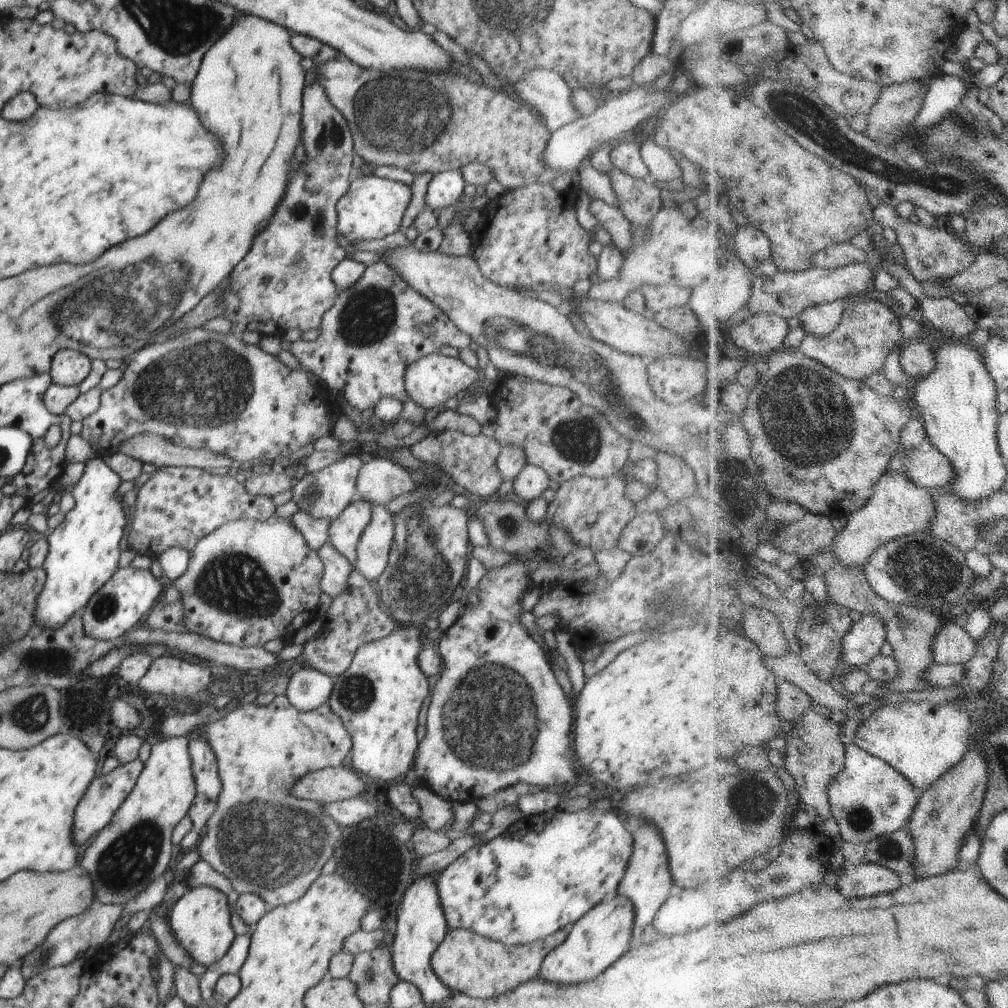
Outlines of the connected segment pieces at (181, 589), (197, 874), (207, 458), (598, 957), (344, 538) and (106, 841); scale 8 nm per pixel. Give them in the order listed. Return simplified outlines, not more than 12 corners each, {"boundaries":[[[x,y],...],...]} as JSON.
{"boundaries":[[[291,518],[189,552],[184,632],[240,648],[320,616],[324,570]],[[200,859],[189,870],[189,887],[208,885],[224,892],[230,912],[241,895],[229,878]],[[140,433],[118,452],[145,466],[226,471],[230,460]],[[599,902],[542,962],[544,980],[592,980],[628,952],[635,908]],[[356,498],[331,522],[328,542],[354,566],[371,519]],[[188,738],[154,742],[82,856],[96,904],[164,874],[196,793]]]}

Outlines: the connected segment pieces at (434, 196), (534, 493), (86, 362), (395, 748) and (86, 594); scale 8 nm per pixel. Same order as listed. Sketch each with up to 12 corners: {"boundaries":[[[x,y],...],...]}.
{"boundaries":[[[460,169],[435,174],[425,204],[457,206],[467,182]],[[525,464],[512,496],[527,505],[549,488],[540,466]],[[76,349],[59,350],[51,360],[52,383],[79,386],[91,360]],[[426,629],[363,644],[328,704],[376,782],[412,772]],[[89,460],[47,533],[34,623],[56,628],[118,568],[120,476]]]}

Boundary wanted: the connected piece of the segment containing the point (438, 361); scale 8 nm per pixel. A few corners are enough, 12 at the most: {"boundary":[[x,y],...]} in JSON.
{"boundary":[[438,350],[409,364],[407,395],[428,415],[474,388],[479,369]]}

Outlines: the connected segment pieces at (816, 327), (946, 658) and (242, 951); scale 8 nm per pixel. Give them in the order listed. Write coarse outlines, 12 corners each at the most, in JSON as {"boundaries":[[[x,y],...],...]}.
{"boundaries":[[[840,299],[803,312],[807,332],[835,333],[848,306]],[[963,621],[934,640],[936,662],[965,665],[978,641]],[[251,932],[236,935],[228,952],[199,978],[204,1002],[212,1001],[223,974],[239,974]]]}

